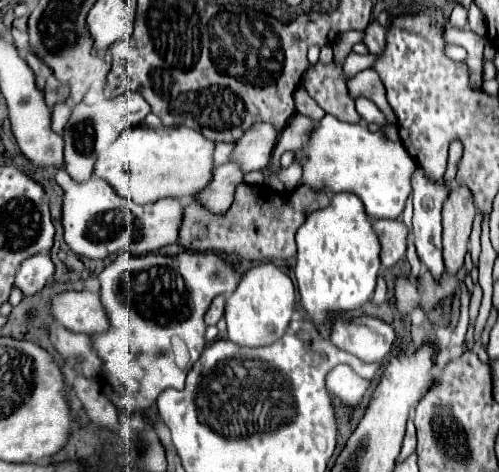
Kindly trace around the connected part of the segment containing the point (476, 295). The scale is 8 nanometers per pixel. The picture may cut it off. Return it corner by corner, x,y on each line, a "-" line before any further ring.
475,283
471,297
471,303
469,305
469,315
470,315
469,325
473,324
478,316
482,296
483,292
479,283

